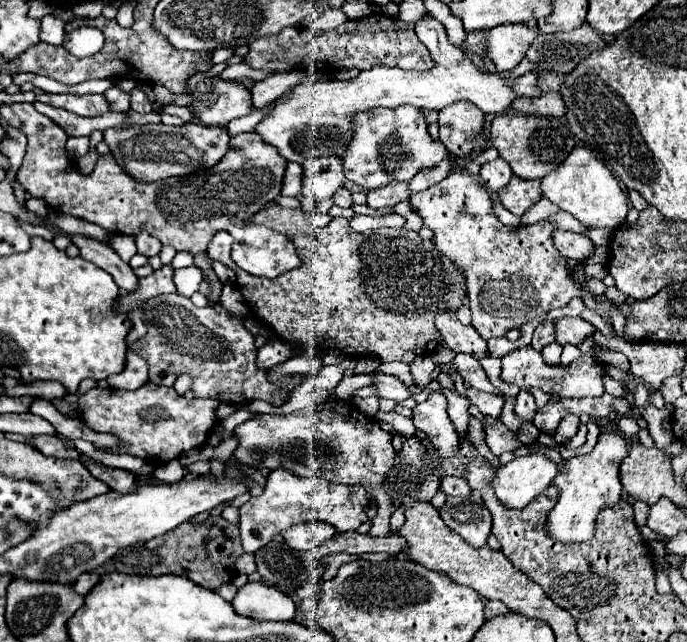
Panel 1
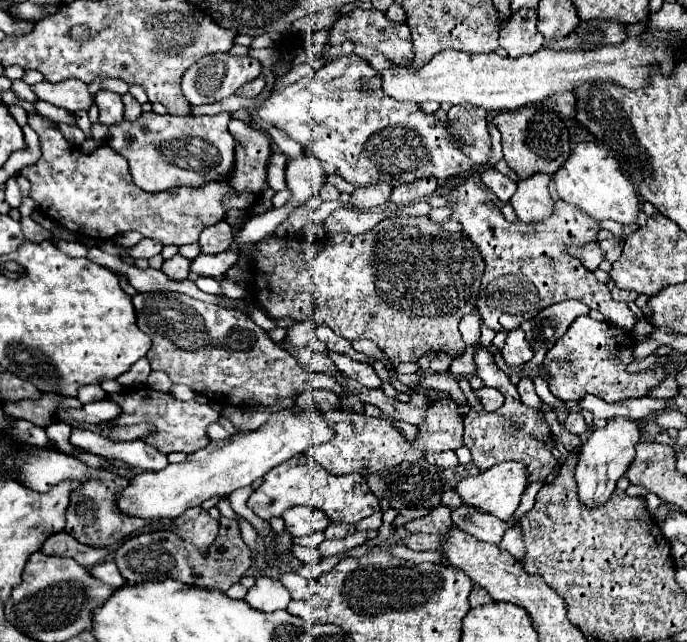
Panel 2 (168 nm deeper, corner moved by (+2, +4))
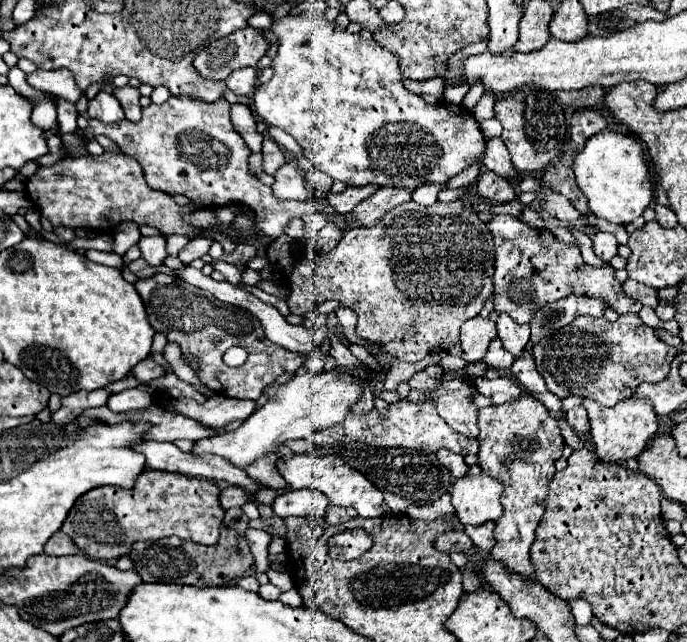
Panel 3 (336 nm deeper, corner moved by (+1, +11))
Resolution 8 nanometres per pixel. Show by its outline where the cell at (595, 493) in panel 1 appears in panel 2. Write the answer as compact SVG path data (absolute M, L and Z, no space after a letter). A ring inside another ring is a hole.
M614 417L608 419L604 429L594 429L586 439L582 449L578 451L578 463L574 469L574 477L578 483L578 501L584 507L598 507L610 499L616 489L616 481L626 473L634 459L634 445L640 441L640 429L636 421Z

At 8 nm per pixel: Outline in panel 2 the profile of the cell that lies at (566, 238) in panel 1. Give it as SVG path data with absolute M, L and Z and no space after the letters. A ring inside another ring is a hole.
M590 241L582 247L568 247L568 253L574 255L576 259L580 259L584 263L584 267L588 267L590 271L596 271L598 265L604 261L604 253L602 253L598 241Z

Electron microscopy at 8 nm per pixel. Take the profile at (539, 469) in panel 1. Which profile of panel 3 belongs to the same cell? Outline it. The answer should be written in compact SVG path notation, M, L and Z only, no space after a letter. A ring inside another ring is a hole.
M485 472L479 476L465 476L465 478L457 480L453 484L453 490L451 490L451 502L455 506L455 516L459 518L459 522L463 526L467 526L467 524L479 526L479 524L485 524L489 520L495 522L503 512L501 502L499 502L501 492L503 492L503 484L499 480L493 480Z

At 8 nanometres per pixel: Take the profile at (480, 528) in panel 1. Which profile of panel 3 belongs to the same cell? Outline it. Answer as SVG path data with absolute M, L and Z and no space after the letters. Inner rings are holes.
M489 522L489 524L481 524L481 526L469 526L465 528L465 534L473 540L473 544L485 552L489 552L495 544L495 538L493 538L493 528L495 524Z

